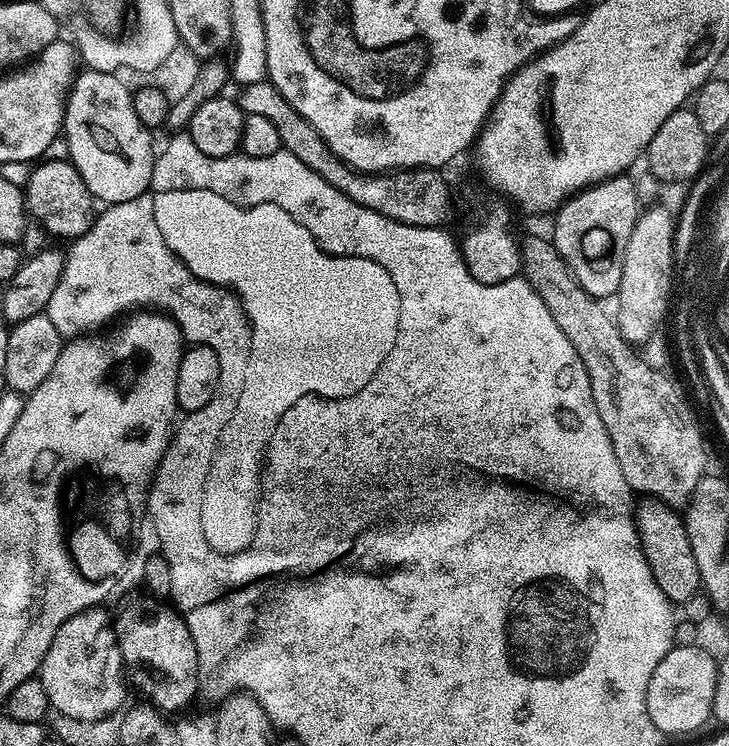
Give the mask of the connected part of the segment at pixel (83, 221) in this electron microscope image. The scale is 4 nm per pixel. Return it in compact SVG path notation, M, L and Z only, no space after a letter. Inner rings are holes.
M41 159L29 171L28 180L22 187L22 191L27 215L37 225L40 225L49 237L75 238L91 228L94 219L94 211L92 212L94 198L86 186L86 182L82 182L82 174L78 174L78 170L73 166L71 160Z

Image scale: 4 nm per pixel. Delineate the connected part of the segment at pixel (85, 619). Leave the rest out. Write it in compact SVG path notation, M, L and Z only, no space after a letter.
M99 607L87 608L58 628L46 652L38 678L45 687L49 707L57 714L81 721L97 721L125 707L121 650L117 646L110 616Z

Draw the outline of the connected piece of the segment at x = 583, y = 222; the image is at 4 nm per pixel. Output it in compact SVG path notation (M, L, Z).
M621 174L580 189L569 196L555 213L556 225L550 239L582 290L591 296L612 298L619 293L626 242L630 242L630 234L641 211L642 202L636 197L635 179Z

